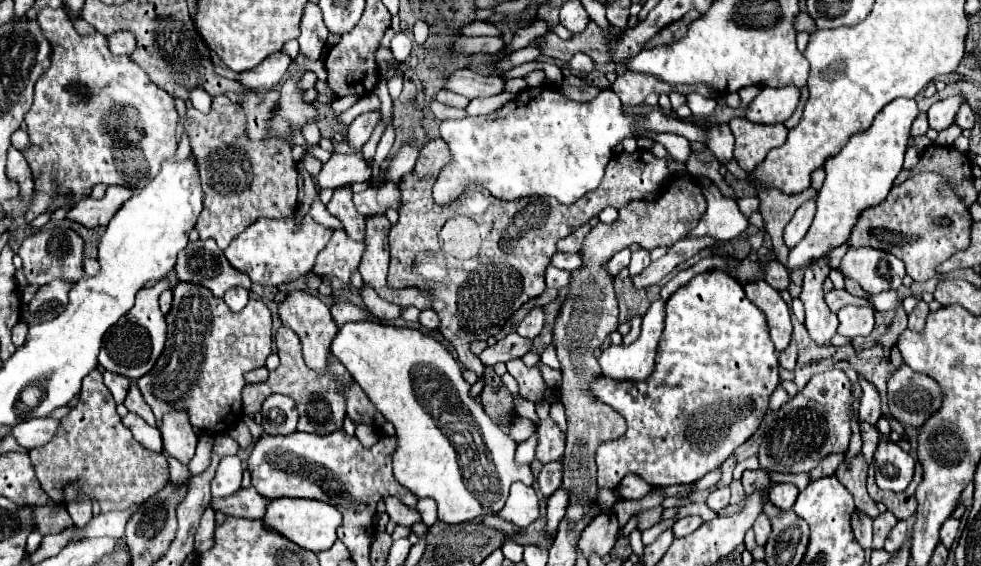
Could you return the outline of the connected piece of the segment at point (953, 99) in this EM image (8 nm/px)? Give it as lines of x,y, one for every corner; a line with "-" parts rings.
950,96
946,100
940,100
936,104
930,106
930,110
926,112
928,114
928,122
930,122
930,128
934,130
944,130
948,128
952,122
954,122
954,116
958,112
958,106
964,102
962,96

